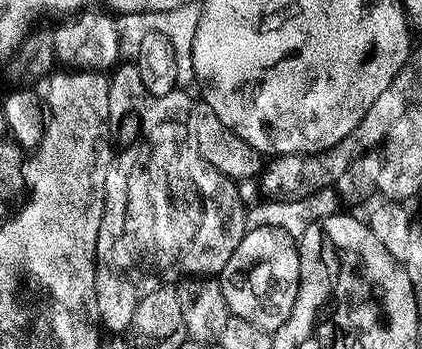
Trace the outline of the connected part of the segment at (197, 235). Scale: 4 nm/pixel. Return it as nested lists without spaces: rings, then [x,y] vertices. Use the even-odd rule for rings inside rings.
[[[136,65],[118,66],[109,79],[107,109],[115,150],[113,164],[107,173],[95,277],[99,317],[106,332],[128,332],[131,317],[135,309],[139,309],[139,301],[143,301],[147,293],[155,293],[155,289],[190,277],[220,276],[245,236],[247,203],[237,192],[238,184],[211,165],[200,151],[197,115],[189,93],[178,89],[170,95],[155,97],[147,85],[143,85],[143,77]]]

